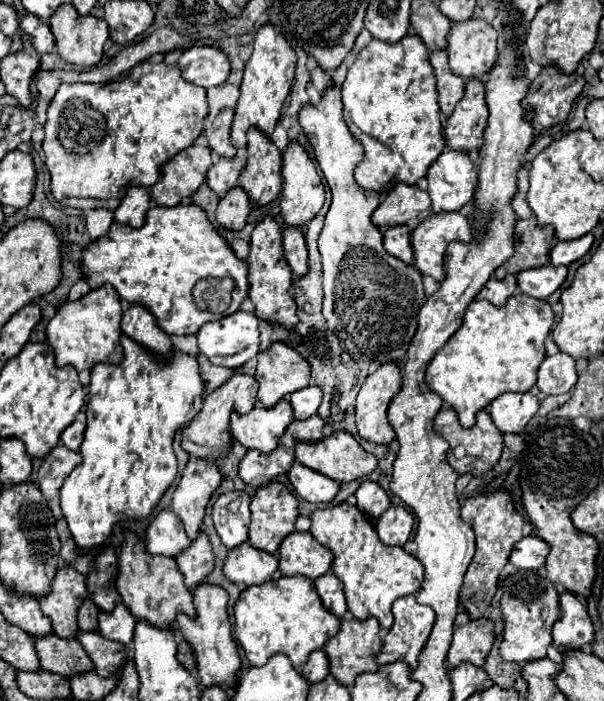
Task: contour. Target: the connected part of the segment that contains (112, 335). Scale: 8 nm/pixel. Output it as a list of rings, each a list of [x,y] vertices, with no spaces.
[[[105,284],[97,290],[91,290],[77,302],[67,302],[47,324],[47,342],[55,350],[55,360],[59,368],[73,366],[77,372],[91,370],[99,362],[119,364],[123,360],[121,350],[121,302],[119,294],[111,284]]]

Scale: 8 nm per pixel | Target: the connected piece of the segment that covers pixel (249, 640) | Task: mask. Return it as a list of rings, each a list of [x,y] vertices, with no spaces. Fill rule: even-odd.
[[[281,576],[261,586],[249,586],[235,604],[235,636],[253,666],[263,666],[273,654],[287,654],[291,664],[311,682],[321,682],[329,674],[329,660],[321,650],[335,636],[341,620],[327,612],[315,586],[305,576]],[[311,654],[311,656],[309,656]],[[309,658],[309,660],[307,660]]]

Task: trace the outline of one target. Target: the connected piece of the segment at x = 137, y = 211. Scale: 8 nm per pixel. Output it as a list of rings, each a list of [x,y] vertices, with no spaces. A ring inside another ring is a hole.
[[[131,186],[121,206],[115,210],[115,222],[139,228],[145,224],[145,214],[149,206],[151,206],[149,192],[143,186]]]

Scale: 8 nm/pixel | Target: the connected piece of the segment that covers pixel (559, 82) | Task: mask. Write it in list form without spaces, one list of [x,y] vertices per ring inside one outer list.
[[[547,66],[539,72],[539,76],[531,82],[531,88],[523,100],[523,106],[527,108],[527,120],[531,122],[533,126],[533,132],[539,134],[543,130],[549,130],[561,122],[567,120],[571,108],[573,108],[573,102],[575,98],[581,94],[585,86],[585,80],[577,74],[563,74],[559,72],[555,66]]]

